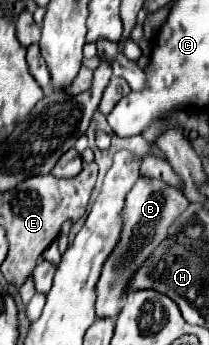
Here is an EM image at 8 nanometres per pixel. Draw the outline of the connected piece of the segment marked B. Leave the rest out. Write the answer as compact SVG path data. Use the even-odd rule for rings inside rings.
M141 177L131 193L125 199L125 209L123 209L123 227L121 227L121 237L113 249L113 253L107 257L103 269L101 269L101 277L95 285L97 291L97 317L117 317L121 307L123 307L123 299L127 297L125 289L129 289L129 281L133 281L133 273L137 273L137 269L143 265L145 257L149 257L149 253L153 253L153 249L167 237L169 225L173 225L173 219L177 219L185 209L187 209L189 201L185 199L185 195L175 189L169 187L165 181L155 179L155 177Z

